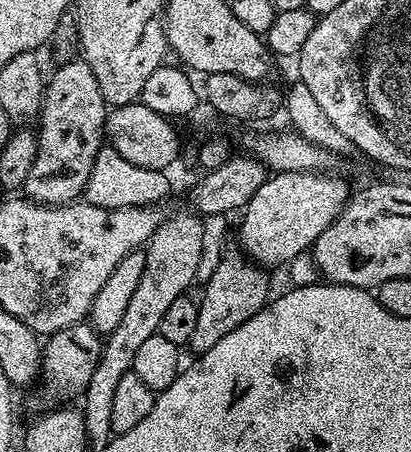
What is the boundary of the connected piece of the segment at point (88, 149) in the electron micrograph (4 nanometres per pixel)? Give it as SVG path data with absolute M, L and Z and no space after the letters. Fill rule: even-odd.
M82 59L66 60L59 67L45 81L43 108L37 118L39 150L22 187L30 200L41 205L69 205L80 200L89 171L93 171L93 159L105 145L109 106L97 87L97 75Z

